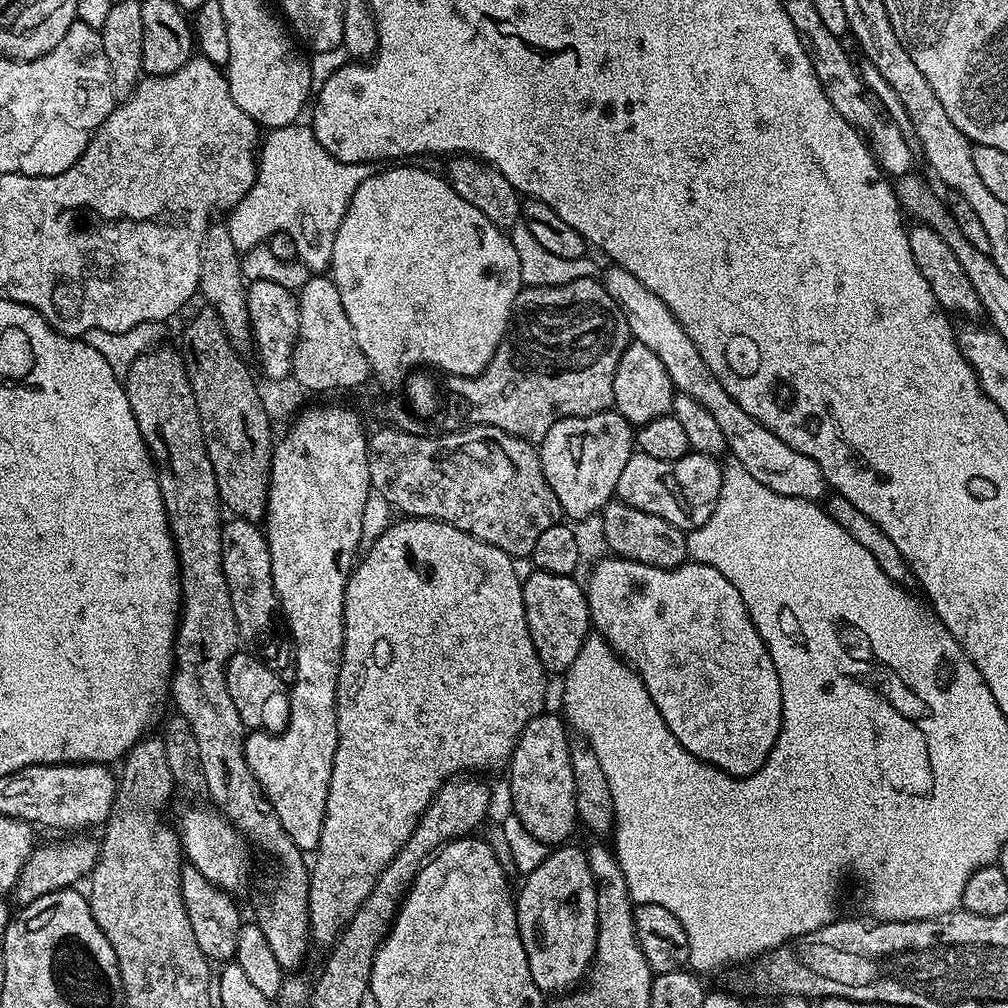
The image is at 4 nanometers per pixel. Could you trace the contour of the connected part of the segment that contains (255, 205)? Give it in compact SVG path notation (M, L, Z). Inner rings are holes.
M304 122L271 129L261 141L257 153L255 182L226 218L230 238L242 254L263 245L275 233L286 233L294 241L297 259L314 274L325 273L332 265L334 238L342 218L348 213L354 192L366 178L375 175L375 165L370 163L338 162L317 140L311 125Z

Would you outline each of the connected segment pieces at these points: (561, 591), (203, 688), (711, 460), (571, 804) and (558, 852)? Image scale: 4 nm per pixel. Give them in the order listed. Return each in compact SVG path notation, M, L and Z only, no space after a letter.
M535 570L523 577L524 605L526 606L526 622L530 630L530 638L534 642L534 650L542 662L545 673L563 674L578 658L578 650L582 650L584 641L590 635L590 617L588 614L588 598L585 589L572 576L562 574L546 574Z
M156 346L151 351L146 351L138 356L137 360L129 367L127 375L123 377L122 383L126 398L130 398L130 410L134 410L134 422L138 422L138 430L142 434L144 444L148 448L148 452L152 456L152 462L156 466L156 481L160 483L160 493L162 494L162 502L164 509L168 515L168 530L172 533L172 540L176 544L176 557L180 563L180 618L176 630L176 642L174 645L174 671L172 674L172 682L170 685L171 703L176 703L178 711L184 715L184 720L188 723L188 728L192 731L192 736L196 739L196 752L200 755L200 772L204 775L204 784L208 787L208 792L217 800L219 811L225 816L229 823L237 829L237 831L247 839L249 845L260 847L262 851L269 852L278 863L281 864L280 873L272 880L272 889L268 892L268 897L260 904L255 919L260 925L262 934L266 934L266 942L270 942L270 950L274 950L274 958L278 958L278 962L285 970L296 970L300 963L308 956L308 948L310 949L310 918L308 917L308 878L310 875L309 865L306 863L305 857L299 848L294 846L294 842L290 842L290 838L286 834L286 830L282 830L282 822L278 822L278 814L274 814L272 804L264 797L264 791L260 789L258 778L254 774L254 770L250 770L250 766L246 762L246 754L244 753L244 737L246 729L242 718L238 714L238 710L234 706L234 701L230 698L230 690L226 690L226 666L230 662L230 658L238 650L241 643L240 632L236 628L236 619L234 618L234 606L230 606L230 590L226 586L226 574L222 570L222 505L220 495L218 494L218 482L214 478L214 466L208 457L208 446L206 438L202 434L202 426L200 425L200 415L198 414L198 406L196 399L192 393L190 386L190 378L188 371L184 368L184 358L179 351L163 346Z
M637 451L622 469L616 496L646 514L654 514L670 522L670 526L687 534L701 528L710 514L714 514L723 481L724 469L717 457L689 451L688 455L677 460L659 460Z
M545 710L526 722L526 730L522 730L512 759L506 765L508 792L512 795L511 811L540 846L563 845L567 841L564 839L578 828L574 773L570 771L570 734L565 721L559 715L551 716L550 712Z
M568 847L549 851L547 858L523 877L524 885L515 897L518 930L530 962L530 978L545 994L564 994L575 989L587 977L596 948L599 920L595 880L585 853L580 848Z

